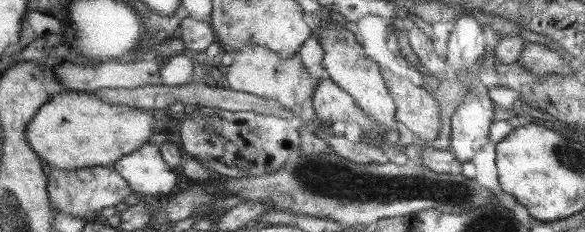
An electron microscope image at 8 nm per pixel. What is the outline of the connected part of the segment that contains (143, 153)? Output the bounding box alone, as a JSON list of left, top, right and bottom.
[112,134,176,196]

